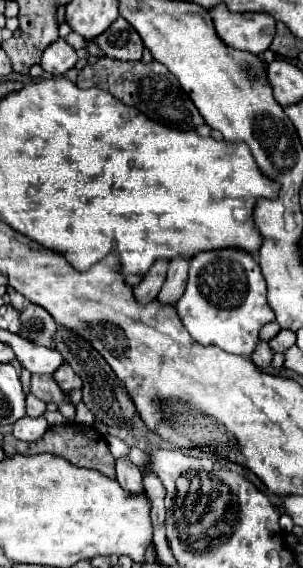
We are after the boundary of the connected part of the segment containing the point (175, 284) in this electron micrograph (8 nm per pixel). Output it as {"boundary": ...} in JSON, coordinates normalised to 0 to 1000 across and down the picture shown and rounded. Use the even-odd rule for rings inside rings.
{"boundary":[[[581,452],[561,460],[561,474],[554,474],[554,488],[535,502],[535,512],[521,516],[521,526],[535,533],[581,533],[614,505],[614,484],[620,484],[620,470],[627,470],[627,456],[601,456]]]}

